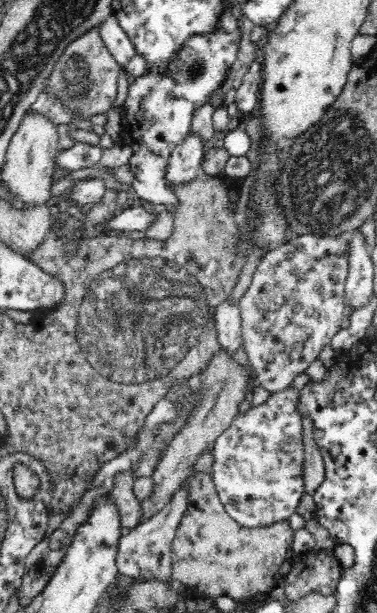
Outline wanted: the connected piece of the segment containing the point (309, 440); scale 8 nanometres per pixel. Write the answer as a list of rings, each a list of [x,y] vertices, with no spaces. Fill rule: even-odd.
[[[310,416],[302,420],[302,448],[304,448],[303,482],[305,493],[312,496],[325,478],[325,463],[313,436],[314,424]]]

